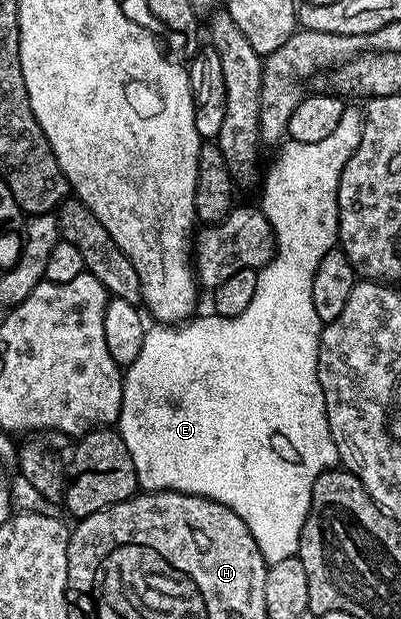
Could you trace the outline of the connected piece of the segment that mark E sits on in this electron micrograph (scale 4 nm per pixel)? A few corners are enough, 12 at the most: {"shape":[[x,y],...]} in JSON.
{"shape":[[349,105],[280,144],[277,253],[239,317],[150,326],[123,371],[138,488],[296,556],[339,463],[317,376]]}

